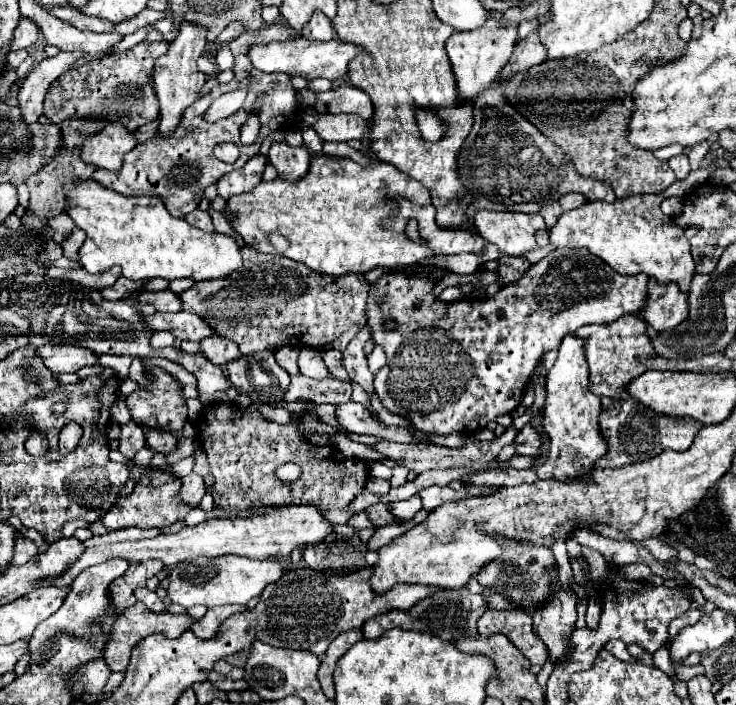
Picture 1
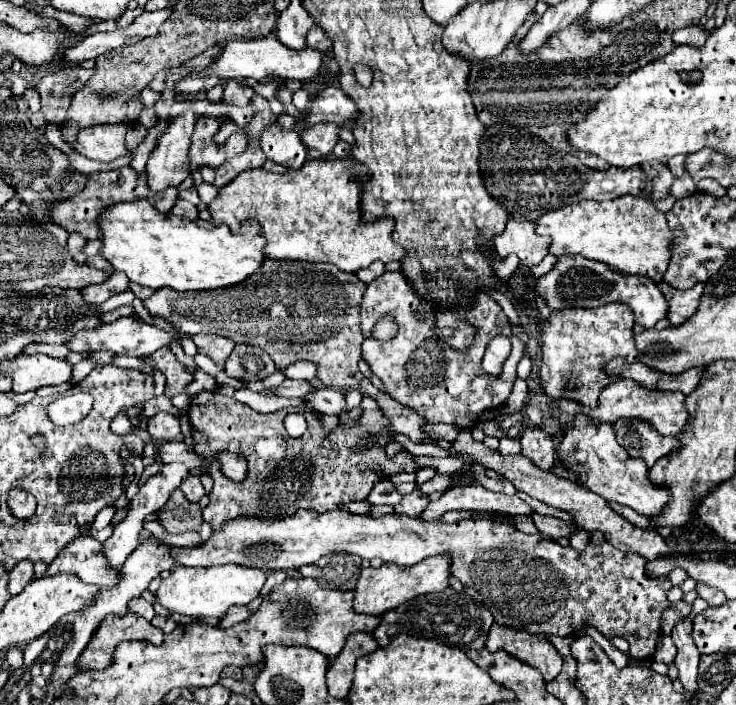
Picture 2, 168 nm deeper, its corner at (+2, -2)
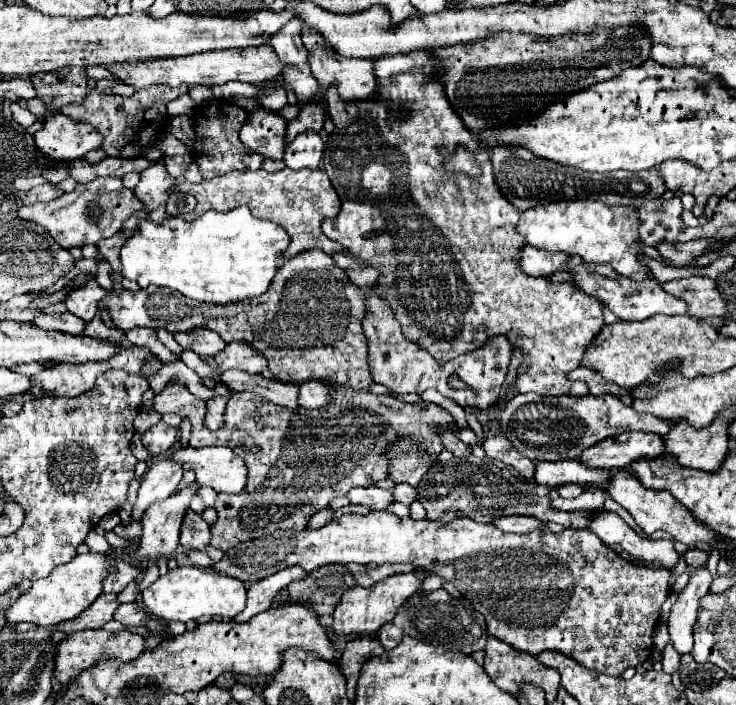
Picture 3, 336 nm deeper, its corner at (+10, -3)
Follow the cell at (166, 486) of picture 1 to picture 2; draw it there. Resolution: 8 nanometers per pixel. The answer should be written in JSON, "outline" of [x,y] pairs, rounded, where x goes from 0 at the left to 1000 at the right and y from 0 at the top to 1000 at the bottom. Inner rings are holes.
{"outline":[[[242,694],[234,699],[228,716],[217,725],[217,742],[228,756],[272,753],[274,722],[269,713],[258,713]]]}

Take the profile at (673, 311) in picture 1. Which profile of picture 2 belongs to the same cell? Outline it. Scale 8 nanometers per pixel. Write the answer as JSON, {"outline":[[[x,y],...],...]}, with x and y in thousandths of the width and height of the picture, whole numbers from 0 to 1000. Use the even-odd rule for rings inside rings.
{"outline":[[[897,399],[894,407],[910,433],[908,452],[913,461],[927,461],[932,452],[938,452],[946,444],[948,433],[951,433],[954,413],[957,413],[957,401],[948,401],[938,410],[929,410],[929,413],[908,404],[905,399]]]}

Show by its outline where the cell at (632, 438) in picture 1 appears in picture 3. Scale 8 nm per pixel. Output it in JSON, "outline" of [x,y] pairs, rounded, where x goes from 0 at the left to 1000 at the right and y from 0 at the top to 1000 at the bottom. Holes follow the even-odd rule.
{"outline":[[[853,613],[793,638],[788,655],[804,664],[851,664],[867,652],[889,652],[902,641],[902,624],[883,613]]]}

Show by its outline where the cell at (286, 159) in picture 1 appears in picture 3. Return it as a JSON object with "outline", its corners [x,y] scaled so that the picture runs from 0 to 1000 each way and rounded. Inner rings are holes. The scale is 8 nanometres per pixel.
{"outline":[[[351,153],[348,159],[340,159],[334,176],[329,179],[326,199],[342,216],[356,218],[359,224],[383,227],[389,207],[386,190],[389,170],[361,153]]]}

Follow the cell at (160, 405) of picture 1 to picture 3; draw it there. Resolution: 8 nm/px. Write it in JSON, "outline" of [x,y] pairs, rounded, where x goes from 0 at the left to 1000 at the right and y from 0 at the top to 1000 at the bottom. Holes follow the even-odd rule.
{"outline":[[[217,596],[215,601],[209,601],[201,613],[193,616],[193,627],[196,627],[196,633],[201,635],[204,647],[226,644],[226,641],[236,633],[239,621],[242,621],[242,610],[234,607],[234,604],[228,604],[228,601],[220,599],[220,596]]]}

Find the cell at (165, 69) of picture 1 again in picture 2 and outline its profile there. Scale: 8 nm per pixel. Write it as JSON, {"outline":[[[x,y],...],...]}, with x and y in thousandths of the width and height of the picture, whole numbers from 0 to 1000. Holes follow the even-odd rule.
{"outline":[[[236,169],[226,189],[204,217],[198,248],[204,271],[215,274],[228,265],[242,265],[258,245],[258,194],[266,169]]]}

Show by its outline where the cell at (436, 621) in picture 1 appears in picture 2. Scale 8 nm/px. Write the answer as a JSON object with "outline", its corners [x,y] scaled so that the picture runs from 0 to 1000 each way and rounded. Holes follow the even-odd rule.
{"outline":[[[603,835],[598,841],[582,841],[563,847],[543,858],[543,864],[527,867],[511,895],[505,898],[516,915],[527,915],[530,904],[541,898],[554,898],[560,904],[573,904],[573,906],[590,906],[614,918],[622,918],[628,923],[639,921],[655,921],[663,904],[663,895],[668,889],[671,878],[663,864],[652,852],[639,850],[630,838],[617,838],[617,835]]]}

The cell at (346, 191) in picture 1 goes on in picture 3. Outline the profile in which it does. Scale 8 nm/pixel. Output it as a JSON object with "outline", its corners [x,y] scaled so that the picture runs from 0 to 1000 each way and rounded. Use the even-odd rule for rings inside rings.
{"outline":[[[386,238],[380,244],[359,244],[359,241],[345,241],[345,244],[313,244],[299,252],[291,252],[285,258],[272,258],[272,261],[258,261],[247,258],[242,264],[247,272],[266,278],[269,287],[283,287],[283,292],[293,292],[293,301],[310,301],[318,298],[329,289],[334,289],[342,298],[342,306],[375,315],[383,321],[391,335],[394,346],[386,355],[383,366],[394,369],[408,357],[416,357],[421,352],[435,352],[448,363],[457,363],[465,355],[459,343],[451,343],[440,335],[435,326],[440,309],[457,309],[462,301],[462,281],[448,261],[443,244],[438,241],[394,241]]]}

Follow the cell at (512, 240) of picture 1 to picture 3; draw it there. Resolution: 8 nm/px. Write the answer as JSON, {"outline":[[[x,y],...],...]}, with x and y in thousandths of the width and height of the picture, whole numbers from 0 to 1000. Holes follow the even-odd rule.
{"outline":[[[712,346],[704,360],[707,380],[712,380],[715,389],[720,391],[745,391],[761,383],[769,369],[772,369],[769,360],[750,360],[747,355],[734,355],[717,346]]]}

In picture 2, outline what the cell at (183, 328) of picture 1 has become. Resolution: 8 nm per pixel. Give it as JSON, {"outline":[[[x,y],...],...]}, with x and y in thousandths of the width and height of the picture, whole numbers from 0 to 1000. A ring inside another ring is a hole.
{"outline":[[[166,450],[155,458],[130,464],[130,467],[117,467],[117,470],[106,470],[95,484],[90,484],[87,489],[95,498],[103,501],[125,501],[125,498],[155,498],[160,504],[177,504],[177,506],[198,506],[201,501],[209,501],[217,492],[226,492],[231,484],[242,484],[242,472],[226,472],[204,458],[196,455],[182,455],[179,450]]]}

